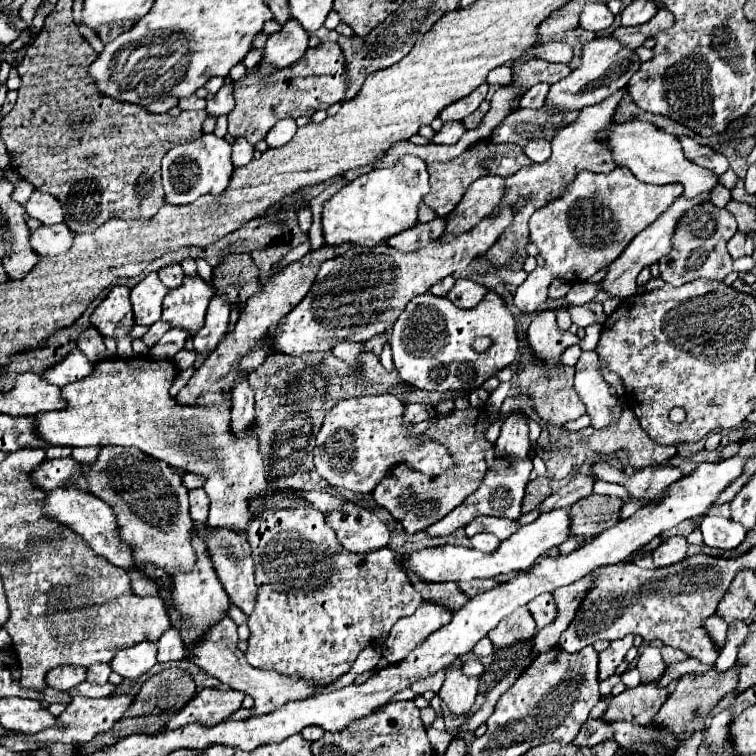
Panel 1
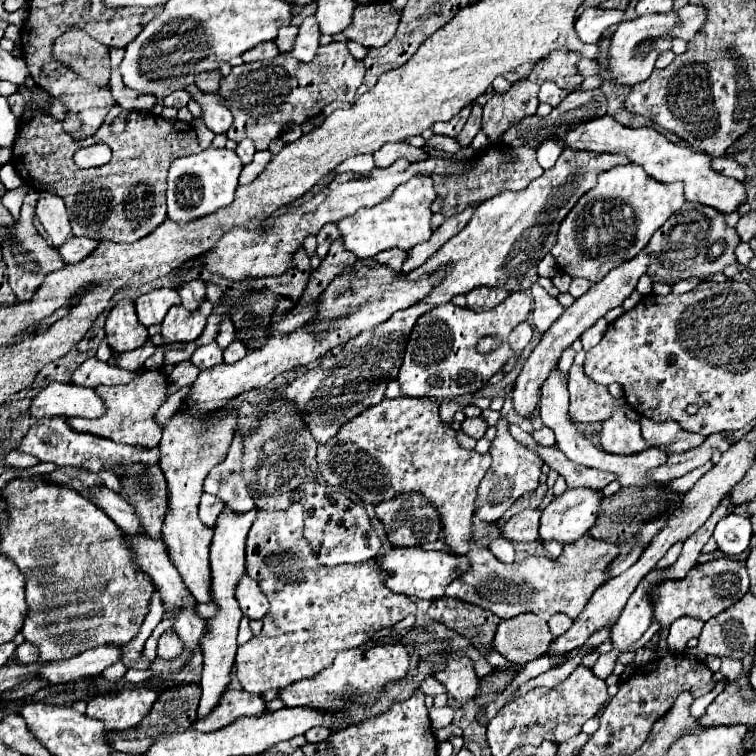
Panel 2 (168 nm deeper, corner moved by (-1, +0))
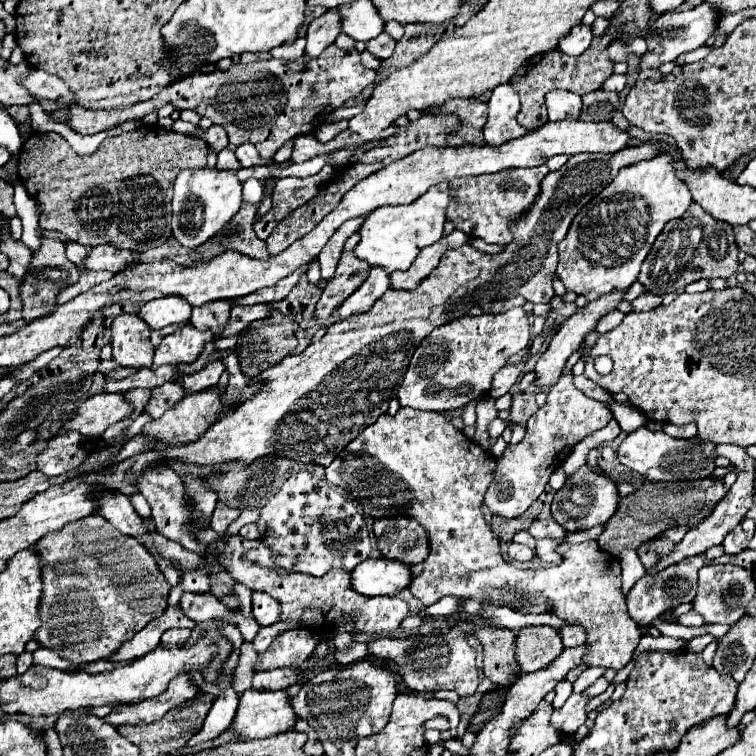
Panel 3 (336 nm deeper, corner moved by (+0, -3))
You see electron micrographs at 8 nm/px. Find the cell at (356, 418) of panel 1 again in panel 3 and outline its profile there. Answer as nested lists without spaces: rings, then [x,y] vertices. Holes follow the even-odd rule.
[[[399,408],[395,416],[383,414],[375,424],[367,426],[355,440],[351,440],[339,458],[325,468],[327,482],[341,486],[363,506],[365,514],[371,518],[383,516],[413,516],[427,530],[429,536],[429,556],[423,570],[413,578],[409,590],[423,606],[435,604],[443,596],[469,598],[479,604],[501,604],[503,600],[520,598],[521,604],[513,604],[519,614],[529,614],[527,602],[533,598],[543,598],[543,606],[549,614],[569,622],[579,624],[587,630],[587,638],[593,642],[593,652],[583,656],[589,666],[605,666],[621,670],[631,660],[635,646],[641,640],[641,630],[635,626],[625,608],[625,596],[621,594],[621,564],[615,556],[603,552],[595,540],[581,544],[559,544],[557,552],[563,556],[559,564],[549,564],[533,560],[522,564],[512,564],[499,552],[497,534],[485,524],[481,506],[483,494],[491,482],[495,468],[495,458],[483,450],[479,444],[469,440],[461,430],[455,430],[441,412],[425,412],[413,408]]]

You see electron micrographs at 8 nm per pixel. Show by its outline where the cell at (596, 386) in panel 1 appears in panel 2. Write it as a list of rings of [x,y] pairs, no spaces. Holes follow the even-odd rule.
[[[626,405],[612,415],[612,419],[604,421],[602,431],[598,433],[598,439],[602,443],[602,449],[606,453],[614,455],[634,455],[640,451],[646,451],[652,447],[652,443],[644,441],[640,435],[640,423],[626,419]]]

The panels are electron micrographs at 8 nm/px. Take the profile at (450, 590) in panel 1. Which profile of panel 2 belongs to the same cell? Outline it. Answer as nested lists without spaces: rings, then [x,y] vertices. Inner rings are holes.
[[[442,597],[430,605],[428,617],[470,639],[482,655],[492,651],[492,641],[500,623],[500,617],[496,617],[492,611],[458,599]]]

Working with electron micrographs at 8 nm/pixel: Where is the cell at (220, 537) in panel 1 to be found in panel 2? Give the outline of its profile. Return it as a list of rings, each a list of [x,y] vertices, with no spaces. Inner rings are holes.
[[[242,575],[240,583],[238,583],[238,589],[236,589],[236,599],[242,607],[242,613],[248,619],[264,619],[264,615],[270,609],[270,603],[268,603],[266,595],[258,587],[258,583],[254,579],[250,579],[248,575]]]

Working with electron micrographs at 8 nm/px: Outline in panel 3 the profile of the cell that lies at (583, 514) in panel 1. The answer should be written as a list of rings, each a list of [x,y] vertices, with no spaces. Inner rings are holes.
[[[715,478],[695,482],[649,482],[619,500],[619,510],[605,524],[601,536],[597,538],[597,544],[613,556],[619,556],[625,548],[637,550],[641,544],[653,540],[671,526],[697,526],[725,494],[727,490],[723,488],[721,480]]]

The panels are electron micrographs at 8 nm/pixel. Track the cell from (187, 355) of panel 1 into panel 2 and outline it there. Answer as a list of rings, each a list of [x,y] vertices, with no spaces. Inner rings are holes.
[[[190,361],[178,363],[178,365],[172,369],[172,373],[168,375],[168,395],[166,395],[166,397],[170,397],[172,393],[176,393],[178,389],[182,389],[182,387],[186,387],[186,385],[192,385],[192,383],[196,381],[198,373],[200,373],[200,369],[194,367]]]

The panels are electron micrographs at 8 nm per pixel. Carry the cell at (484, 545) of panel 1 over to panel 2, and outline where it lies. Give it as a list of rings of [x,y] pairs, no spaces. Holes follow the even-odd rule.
[[[496,537],[490,547],[488,547],[500,561],[504,563],[512,563],[514,561],[514,543],[508,541],[506,537]]]

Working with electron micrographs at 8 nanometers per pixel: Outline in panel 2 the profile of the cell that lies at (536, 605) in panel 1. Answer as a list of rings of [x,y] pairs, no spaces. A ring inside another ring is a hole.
[[[558,613],[558,615],[554,615],[554,617],[548,621],[548,625],[550,625],[552,635],[554,635],[554,637],[560,637],[560,635],[564,635],[564,633],[570,629],[572,619],[570,619],[568,615],[564,615],[564,613]]]

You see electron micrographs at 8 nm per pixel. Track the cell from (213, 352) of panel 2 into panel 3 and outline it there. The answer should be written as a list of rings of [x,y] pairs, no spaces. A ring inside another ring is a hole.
[[[213,360],[213,362],[207,362],[203,370],[185,376],[181,384],[183,384],[187,394],[191,394],[195,390],[207,390],[207,388],[211,388],[211,386],[215,386],[219,382],[219,376],[221,376],[223,370],[225,370],[223,362],[221,360]]]

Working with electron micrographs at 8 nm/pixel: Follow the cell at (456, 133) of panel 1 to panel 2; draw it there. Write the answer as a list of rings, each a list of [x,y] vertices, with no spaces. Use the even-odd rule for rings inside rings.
[[[474,103],[474,109],[472,109],[472,113],[470,113],[466,125],[464,125],[464,129],[462,129],[460,135],[456,137],[456,141],[466,147],[466,145],[472,143],[472,139],[476,137],[476,133],[478,133],[480,129],[482,129],[482,107],[480,107],[478,103]]]

